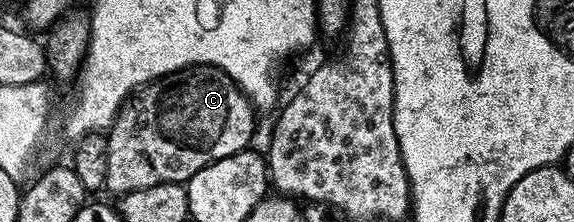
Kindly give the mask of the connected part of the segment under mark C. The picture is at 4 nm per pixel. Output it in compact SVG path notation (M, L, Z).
M195 64L192 68L184 68L180 72L171 72L169 76L161 76L158 80L152 80L142 88L137 88L124 105L116 111L116 117L112 127L107 129L108 138L108 157L106 158L106 182L104 188L112 191L116 198L125 196L127 192L134 190L146 190L155 184L184 184L198 170L202 170L207 164L218 162L222 158L230 158L230 154L238 154L249 147L252 140L252 131L256 128L256 116L251 102L248 101L248 95L238 87L235 80L230 79L220 68L212 68L209 64Z

